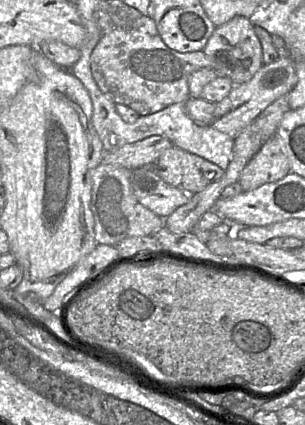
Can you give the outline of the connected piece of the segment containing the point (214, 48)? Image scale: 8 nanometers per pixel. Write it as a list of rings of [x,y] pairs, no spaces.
[[[236,16],[215,27],[202,52],[209,60],[211,68],[220,76],[227,77],[235,86],[249,81],[263,65],[262,48],[254,25],[243,16]]]

